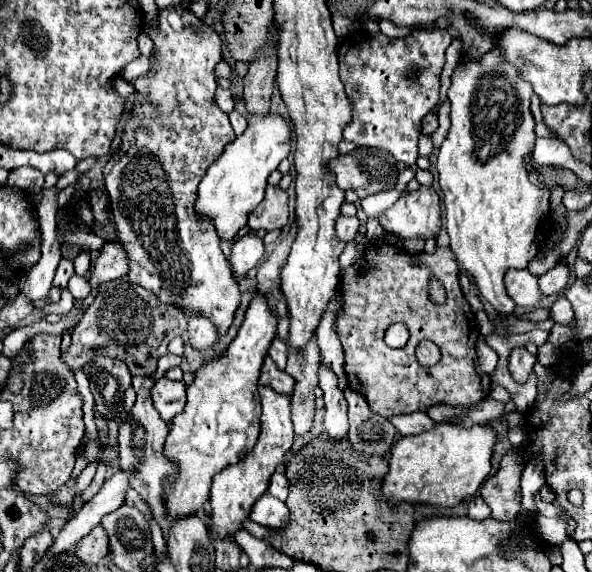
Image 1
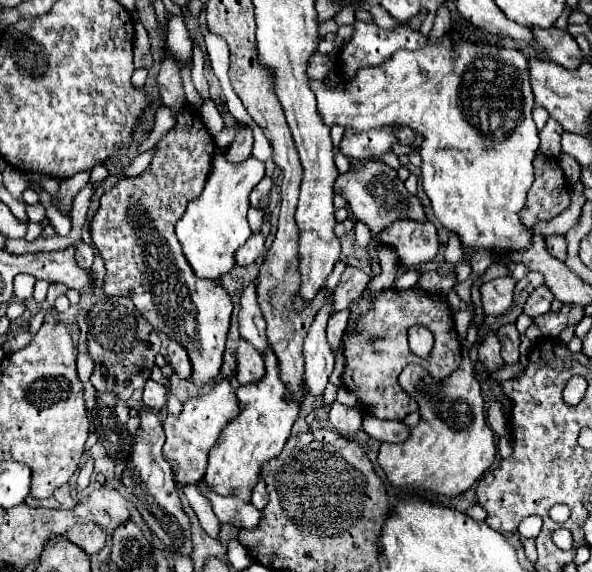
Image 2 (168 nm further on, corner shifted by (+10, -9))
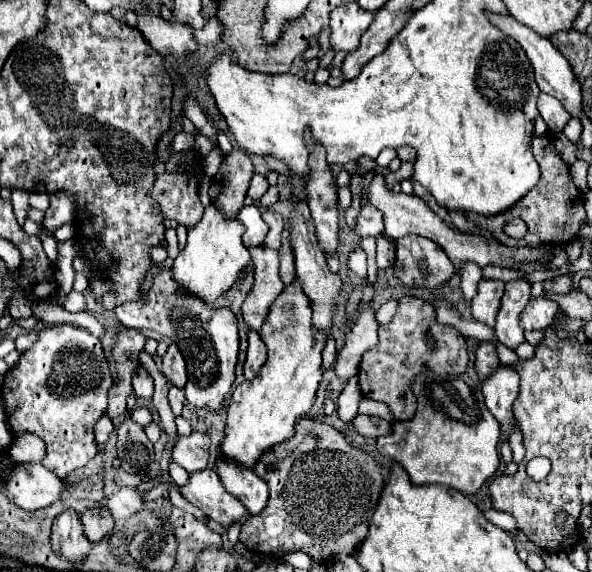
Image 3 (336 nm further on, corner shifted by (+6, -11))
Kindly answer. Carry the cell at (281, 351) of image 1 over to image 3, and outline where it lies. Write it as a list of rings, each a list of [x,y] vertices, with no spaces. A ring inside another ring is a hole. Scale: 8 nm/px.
[[[266,245],[250,247],[250,257],[254,261],[256,273],[254,273],[252,291],[242,305],[242,313],[250,329],[260,331],[262,321],[266,321],[272,303],[284,289],[284,283],[278,277],[278,253],[276,251],[272,251]]]

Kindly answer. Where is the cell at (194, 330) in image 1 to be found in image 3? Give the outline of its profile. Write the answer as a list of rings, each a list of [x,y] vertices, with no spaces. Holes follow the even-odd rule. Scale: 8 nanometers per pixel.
[[[174,343],[168,347],[168,351],[162,357],[162,373],[166,375],[166,379],[176,385],[176,387],[184,387],[186,385],[186,363],[182,359],[182,353],[178,351],[178,347],[174,347]]]

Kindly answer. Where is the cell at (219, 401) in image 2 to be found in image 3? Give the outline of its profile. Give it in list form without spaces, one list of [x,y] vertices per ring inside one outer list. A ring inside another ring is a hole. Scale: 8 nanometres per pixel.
[[[192,433],[190,437],[178,439],[172,447],[172,459],[188,473],[194,473],[208,467],[208,447],[210,439],[204,433]]]

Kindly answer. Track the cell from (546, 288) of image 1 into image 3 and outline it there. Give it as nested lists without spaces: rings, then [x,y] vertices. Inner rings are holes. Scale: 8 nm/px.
[[[536,297],[520,313],[520,323],[522,323],[524,331],[546,329],[554,321],[556,313],[558,313],[558,305],[554,301],[544,299],[544,297]]]

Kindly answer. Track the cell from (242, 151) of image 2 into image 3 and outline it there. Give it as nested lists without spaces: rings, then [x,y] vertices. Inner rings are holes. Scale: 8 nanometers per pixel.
[[[234,149],[228,157],[224,157],[208,191],[214,207],[218,207],[226,217],[236,217],[244,207],[252,175],[252,159],[242,149]]]

